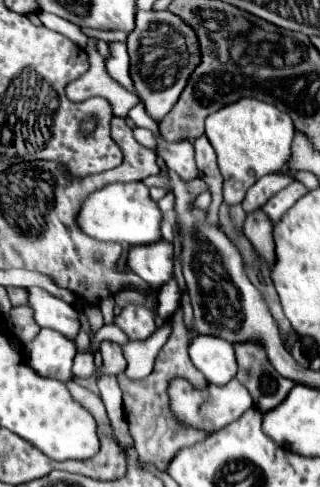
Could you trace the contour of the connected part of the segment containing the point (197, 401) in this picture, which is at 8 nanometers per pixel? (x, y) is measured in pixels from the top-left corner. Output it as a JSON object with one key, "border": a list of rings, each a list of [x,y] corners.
{"border":[[[175,378],[171,384],[169,384],[169,404],[171,404],[171,412],[173,416],[185,424],[185,426],[191,426],[195,430],[201,430],[201,432],[215,432],[219,428],[225,428],[225,424],[231,424],[235,422],[245,410],[249,410],[253,406],[253,398],[251,394],[247,392],[247,388],[243,388],[243,384],[239,384],[239,380],[231,380],[223,386],[217,386],[217,384],[207,384],[205,388],[193,388],[193,384],[189,380],[183,380],[183,378]]]}

